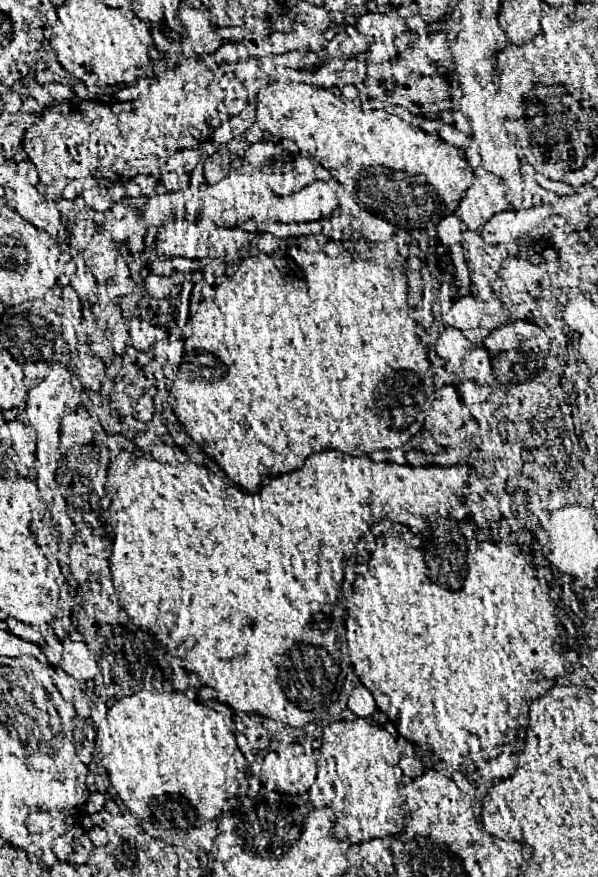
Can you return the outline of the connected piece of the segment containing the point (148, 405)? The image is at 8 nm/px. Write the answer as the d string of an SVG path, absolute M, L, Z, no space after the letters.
M142 391L142 393L138 395L134 407L132 407L132 415L134 415L138 421L148 421L152 413L154 413L154 403L152 403L150 395Z

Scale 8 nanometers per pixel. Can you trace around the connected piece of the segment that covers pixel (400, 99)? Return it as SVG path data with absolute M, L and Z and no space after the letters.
M422 55L422 57L398 57L398 59L382 63L382 65L370 65L368 77L364 79L364 83L358 89L362 91L364 99L380 99L380 101L388 101L394 105L402 105L418 117L426 115L426 119L442 117L444 111L440 111L440 107L430 107L430 105L436 101L442 101L444 95L448 93L448 85L440 77L436 61L432 61L426 55Z

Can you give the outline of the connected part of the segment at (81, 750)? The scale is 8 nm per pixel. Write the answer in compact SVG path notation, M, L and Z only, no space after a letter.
M82 739L82 741L78 743L78 757L82 759L82 763L90 765L90 763L92 763L92 755L94 755L94 743Z

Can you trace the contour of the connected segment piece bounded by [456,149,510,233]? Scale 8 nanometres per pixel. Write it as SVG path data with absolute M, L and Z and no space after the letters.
M466 149L466 159L474 171L474 183L460 199L456 215L468 225L468 229L480 233L496 213L504 211L510 205L510 201L500 177L480 165L476 151Z

